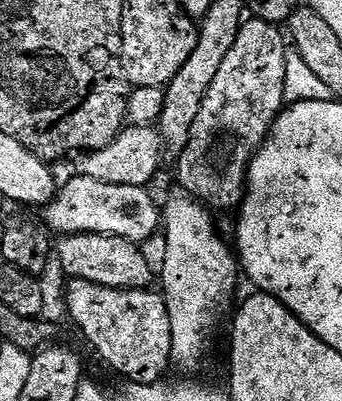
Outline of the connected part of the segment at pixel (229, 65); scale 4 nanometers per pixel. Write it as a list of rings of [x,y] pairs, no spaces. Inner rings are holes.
[[[257,19],[243,20],[236,35],[236,43],[232,43],[232,51],[228,51],[224,64],[220,66],[220,72],[217,73],[216,79],[212,79],[212,87],[208,87],[208,95],[204,95],[200,115],[196,115],[196,123],[192,123],[192,135],[176,157],[177,184],[211,210],[237,210],[241,206],[242,198],[246,196],[246,173],[250,170],[250,164],[259,147],[266,142],[274,120],[282,112],[286,101],[284,71],[287,52],[287,38],[277,24]]]

